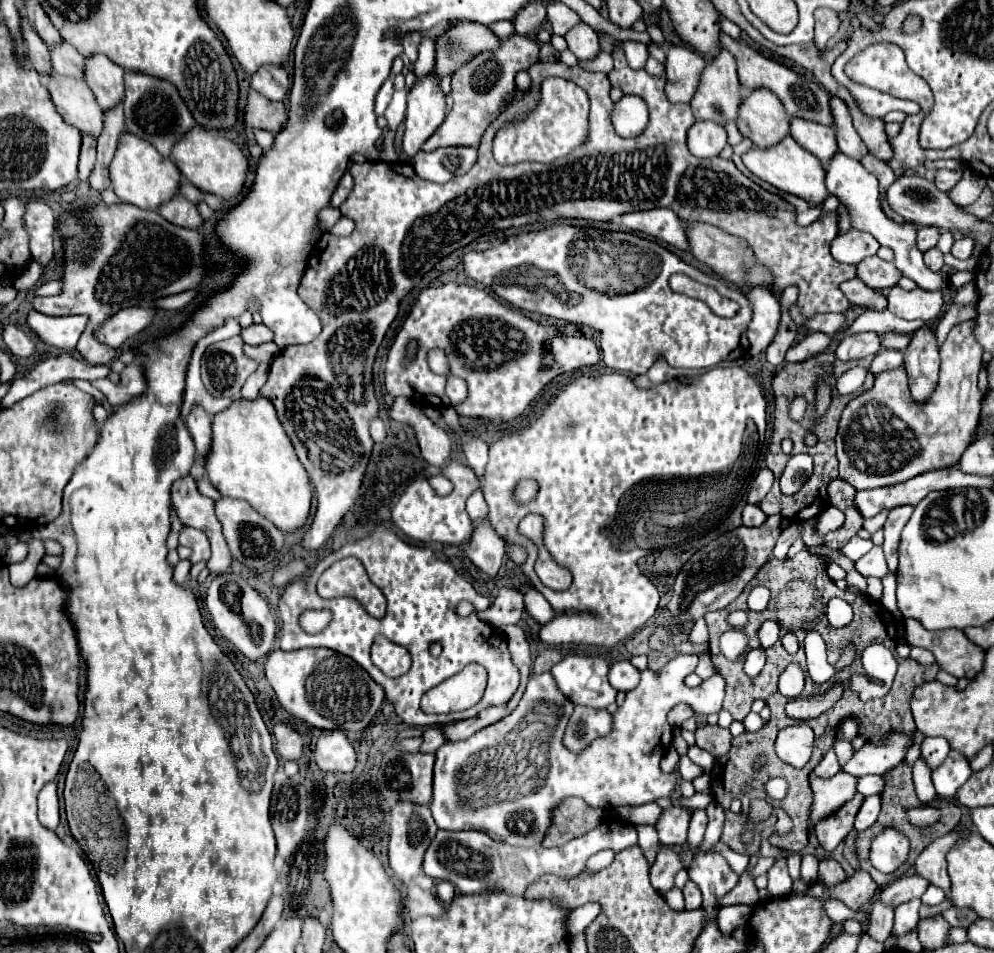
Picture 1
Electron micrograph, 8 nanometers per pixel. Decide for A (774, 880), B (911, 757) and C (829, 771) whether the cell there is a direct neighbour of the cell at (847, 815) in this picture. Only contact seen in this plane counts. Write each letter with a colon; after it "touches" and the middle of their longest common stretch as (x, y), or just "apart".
A: apart
B: apart
C: apart

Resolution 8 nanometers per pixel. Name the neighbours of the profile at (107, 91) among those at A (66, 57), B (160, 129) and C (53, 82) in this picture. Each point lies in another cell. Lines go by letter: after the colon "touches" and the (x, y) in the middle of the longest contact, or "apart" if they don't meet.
A: touches (83, 67)
B: touches (124, 85)
C: touches (93, 94)

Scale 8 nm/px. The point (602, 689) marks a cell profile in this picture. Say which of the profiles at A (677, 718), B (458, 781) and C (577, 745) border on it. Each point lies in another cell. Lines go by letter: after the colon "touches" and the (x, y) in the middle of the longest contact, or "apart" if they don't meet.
A: apart
B: touches (559, 689)
C: touches (589, 706)

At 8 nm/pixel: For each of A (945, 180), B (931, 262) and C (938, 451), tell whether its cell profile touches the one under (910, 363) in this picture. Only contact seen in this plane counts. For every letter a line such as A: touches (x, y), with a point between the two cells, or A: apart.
A: apart
B: apart
C: touches (935, 387)

